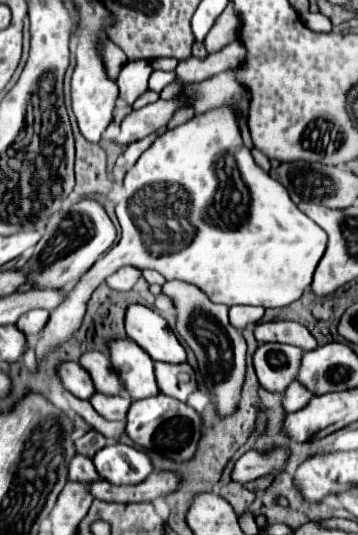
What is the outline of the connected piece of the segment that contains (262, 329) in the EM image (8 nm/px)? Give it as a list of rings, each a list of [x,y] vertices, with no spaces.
[[[265,322],[257,324],[255,328],[255,338],[259,344],[265,342],[283,342],[283,344],[293,344],[303,350],[313,350],[317,348],[317,340],[311,336],[311,332],[299,324],[299,322]]]

